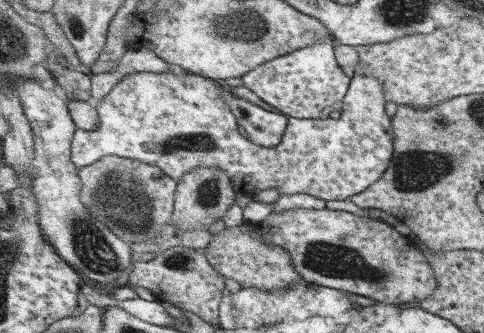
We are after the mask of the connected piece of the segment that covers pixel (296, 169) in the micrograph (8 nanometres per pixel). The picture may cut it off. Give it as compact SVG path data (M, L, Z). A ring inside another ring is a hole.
M133 73L125 75L125 79L121 79L107 95L91 101L99 117L99 127L93 133L77 131L73 135L73 165L83 169L99 159L119 157L157 167L173 181L179 181L187 171L197 167L217 167L233 181L237 195L251 195L255 189L263 191L277 187L281 195L309 195L321 201L353 199L353 195L361 195L369 185L381 179L389 159L393 159L393 131L391 117L385 115L385 97L377 79L353 75L341 103L339 119L289 117L289 131L285 131L285 139L279 147L261 149L237 133L237 119L227 109L225 101L221 101L219 87L213 79L201 75Z

